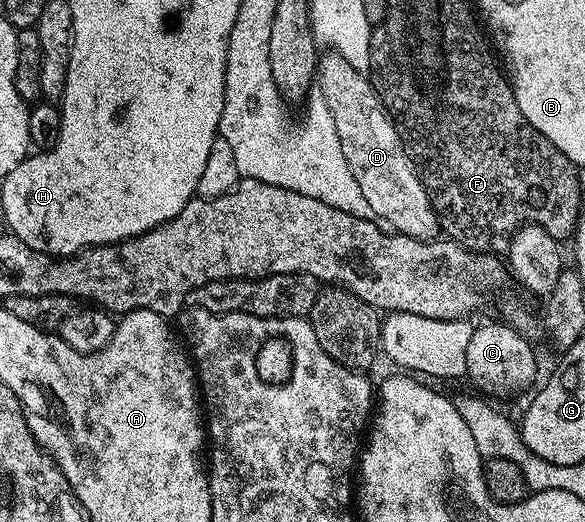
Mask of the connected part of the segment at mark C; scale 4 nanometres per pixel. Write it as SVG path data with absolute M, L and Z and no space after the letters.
M505 321L475 325L472 340L468 340L468 378L480 389L487 390L482 391L487 395L518 394L530 385L533 387L534 377L538 374L538 362L534 359L534 350L530 346L533 346L531 339L512 329Z

